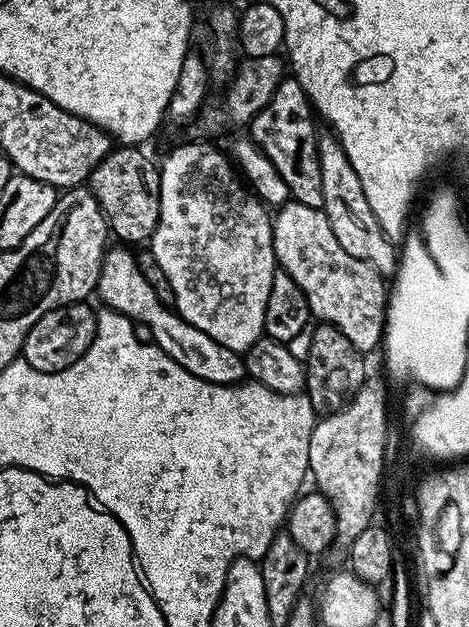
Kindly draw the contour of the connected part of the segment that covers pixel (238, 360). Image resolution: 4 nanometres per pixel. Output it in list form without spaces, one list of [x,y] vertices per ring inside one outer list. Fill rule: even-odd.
[[[114,246],[107,250],[106,256],[102,259],[102,272],[96,288],[97,298],[102,298],[106,302],[103,304],[109,310],[119,311],[135,323],[148,325],[148,329],[152,329],[153,343],[168,357],[172,357],[176,365],[188,369],[188,373],[192,373],[197,379],[213,383],[243,382],[247,378],[243,356],[239,352],[228,349],[228,345],[220,345],[220,341],[208,337],[204,329],[196,329],[196,325],[182,318],[177,310],[162,303],[160,297],[156,297],[152,285],[148,285],[148,277],[140,273],[137,254],[125,246]]]

